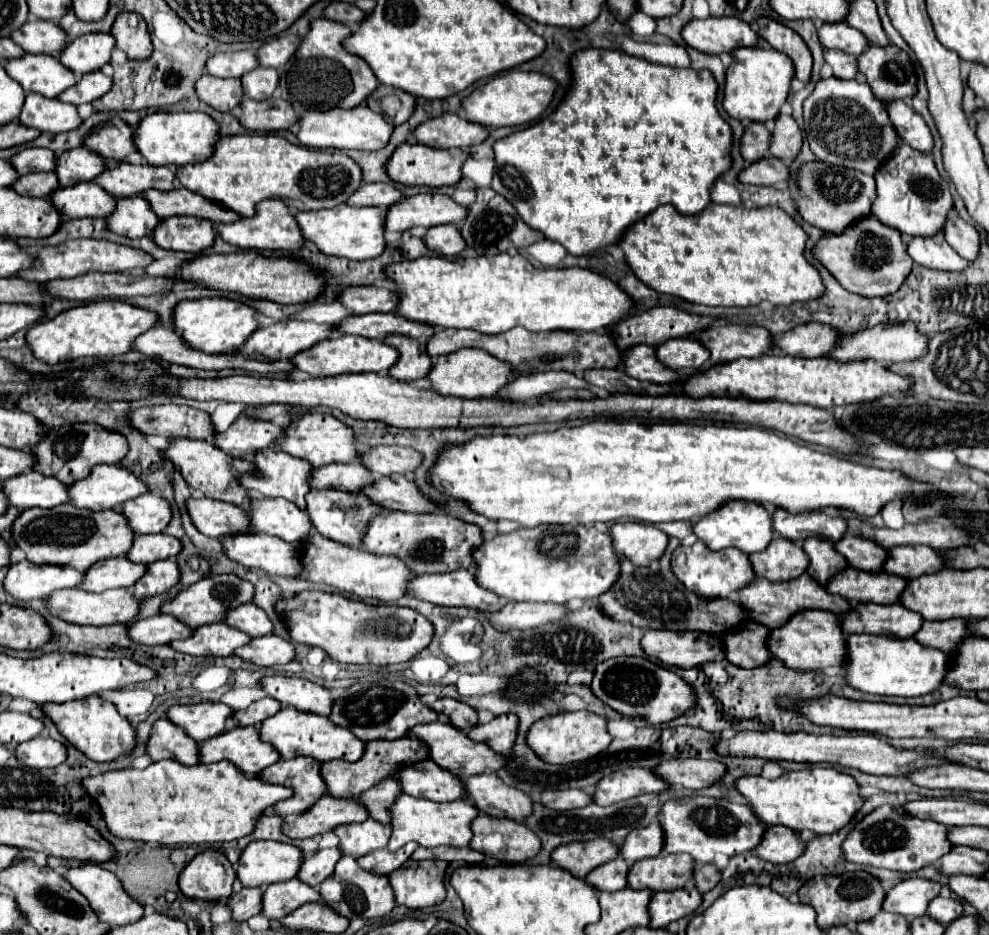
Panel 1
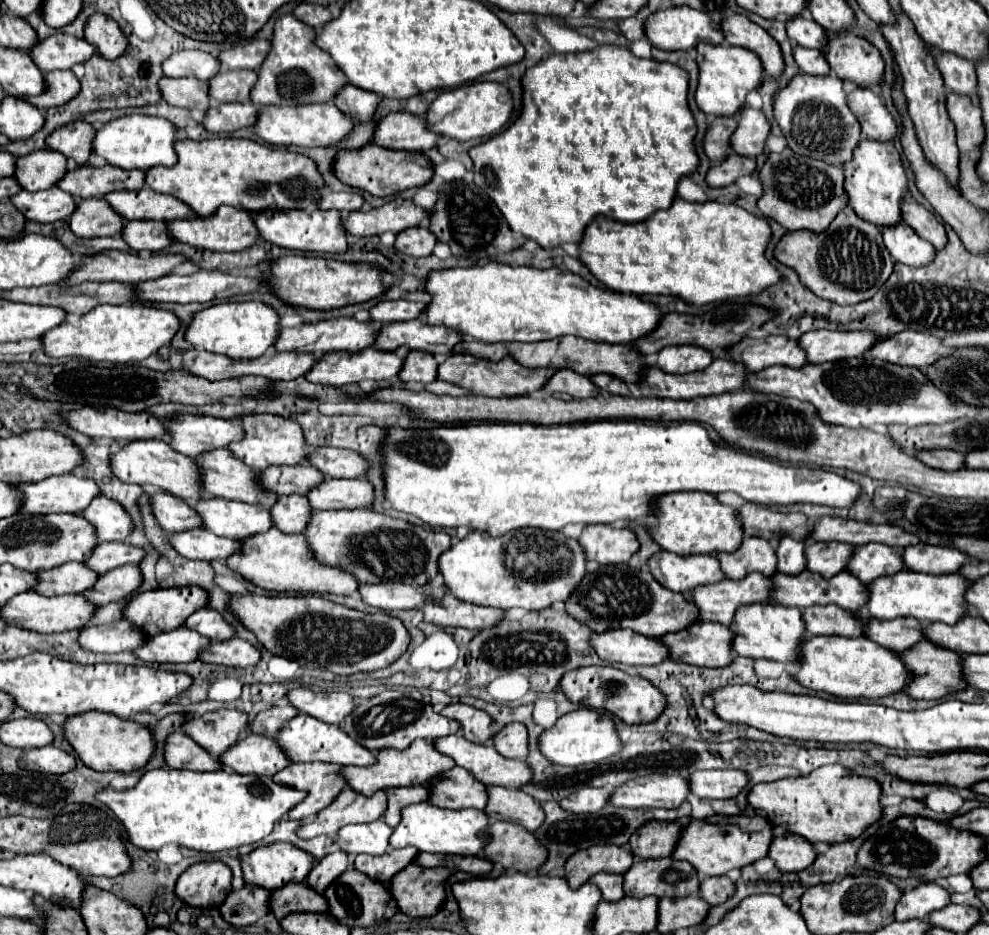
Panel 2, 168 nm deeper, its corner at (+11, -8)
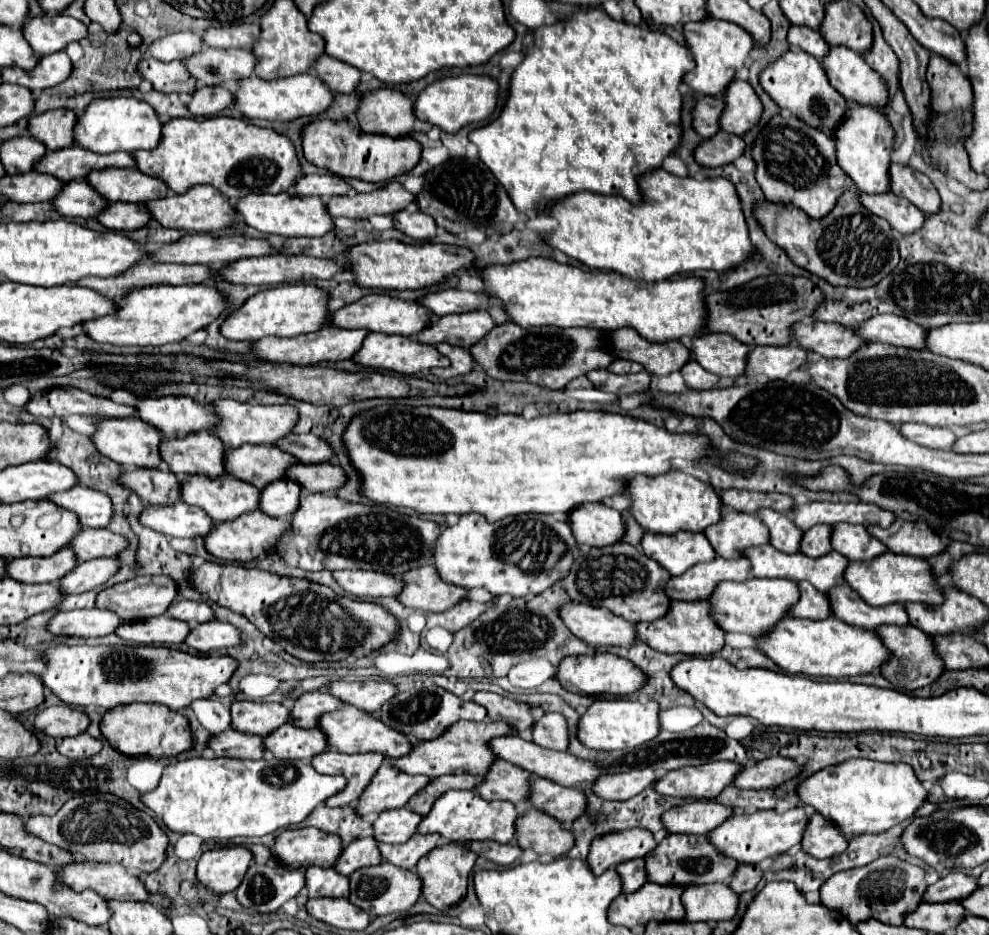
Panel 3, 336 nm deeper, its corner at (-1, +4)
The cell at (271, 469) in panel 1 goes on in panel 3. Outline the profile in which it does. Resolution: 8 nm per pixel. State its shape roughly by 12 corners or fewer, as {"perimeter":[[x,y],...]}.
{"perimeter":[[210,431],[162,439],[172,473],[224,473],[224,443]]}

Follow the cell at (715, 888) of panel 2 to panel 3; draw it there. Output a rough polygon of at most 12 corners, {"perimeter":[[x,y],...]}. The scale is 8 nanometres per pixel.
{"perimeter":[[740,865],[730,881],[736,893],[752,891],[764,871]]}

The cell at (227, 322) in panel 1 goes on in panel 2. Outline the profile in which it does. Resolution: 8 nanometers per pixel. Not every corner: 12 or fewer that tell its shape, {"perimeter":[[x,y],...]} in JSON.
{"perimeter":[[258,301],[194,313],[184,339],[230,359],[266,353],[278,315]]}

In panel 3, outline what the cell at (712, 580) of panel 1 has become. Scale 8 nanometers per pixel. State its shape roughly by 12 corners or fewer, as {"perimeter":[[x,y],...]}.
{"perimeter":[[702,533],[652,535],[640,545],[670,575],[716,557]]}

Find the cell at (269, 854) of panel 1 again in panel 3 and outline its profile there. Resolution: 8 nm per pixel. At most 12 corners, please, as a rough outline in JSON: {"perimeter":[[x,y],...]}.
{"perimeter":[[314,827],[288,829],[272,853],[292,869],[334,867],[342,839]]}

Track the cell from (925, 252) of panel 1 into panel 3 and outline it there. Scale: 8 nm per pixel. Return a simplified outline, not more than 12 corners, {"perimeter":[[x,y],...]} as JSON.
{"perimeter":[[858,191],[864,209],[902,235],[924,225],[924,213],[892,191]]}

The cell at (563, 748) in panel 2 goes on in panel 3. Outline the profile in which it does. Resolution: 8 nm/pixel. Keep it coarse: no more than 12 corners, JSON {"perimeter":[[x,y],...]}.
{"perimeter":[[600,699],[578,739],[598,751],[634,749],[660,733],[652,699]]}

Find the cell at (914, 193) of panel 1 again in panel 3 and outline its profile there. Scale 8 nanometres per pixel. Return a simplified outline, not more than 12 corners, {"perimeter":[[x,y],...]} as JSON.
{"perimeter":[[848,103],[836,161],[860,191],[888,191],[894,131]]}

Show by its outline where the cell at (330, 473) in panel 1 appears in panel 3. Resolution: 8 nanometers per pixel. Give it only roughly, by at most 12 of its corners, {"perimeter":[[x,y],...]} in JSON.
{"perimeter":[[276,445],[224,453],[224,469],[258,489],[294,457]]}

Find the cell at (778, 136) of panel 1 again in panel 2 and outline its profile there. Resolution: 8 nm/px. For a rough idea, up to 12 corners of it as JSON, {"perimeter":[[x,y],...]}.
{"perimeter":[[744,107],[732,135],[734,153],[756,159],[772,127],[760,109]]}

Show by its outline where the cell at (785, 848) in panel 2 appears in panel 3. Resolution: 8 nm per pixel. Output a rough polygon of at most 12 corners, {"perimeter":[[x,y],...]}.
{"perimeter":[[820,813],[810,817],[802,849],[816,859],[844,853],[848,839]]}

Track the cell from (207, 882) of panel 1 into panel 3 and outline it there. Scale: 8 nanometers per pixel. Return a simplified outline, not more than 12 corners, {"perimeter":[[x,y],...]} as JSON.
{"perimeter":[[224,847],[202,853],[196,877],[222,895],[242,883],[252,851]]}

